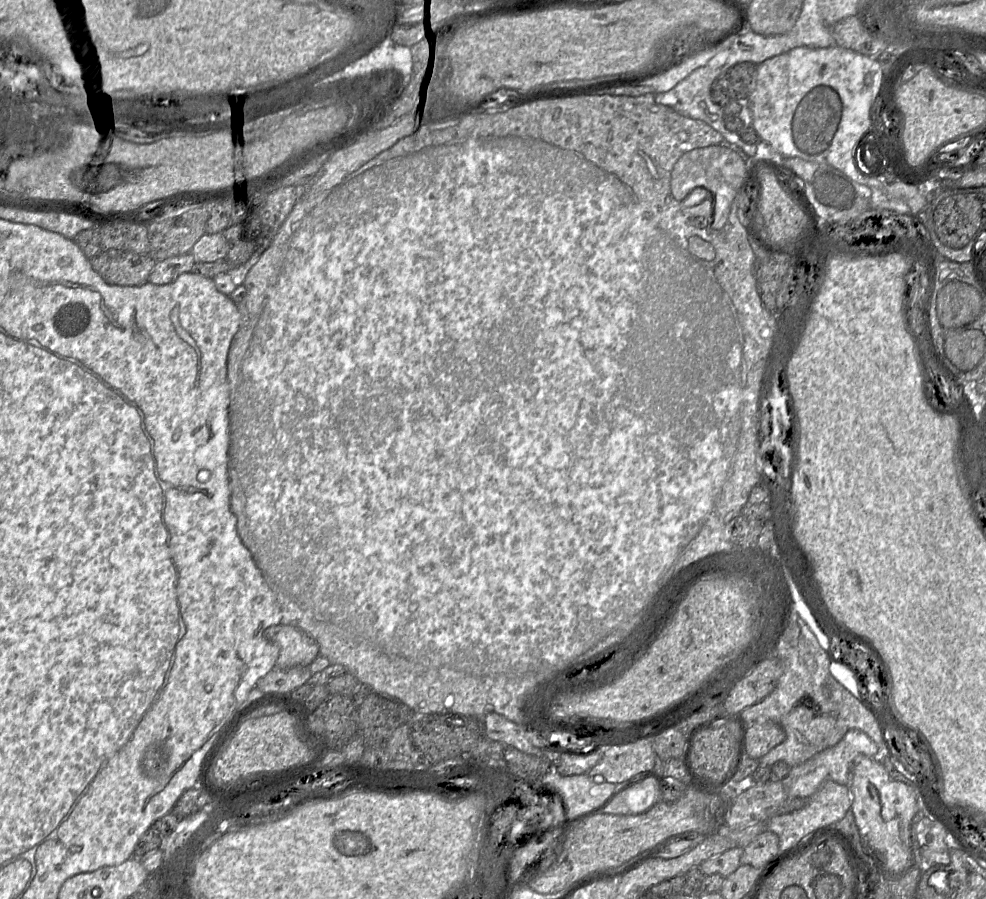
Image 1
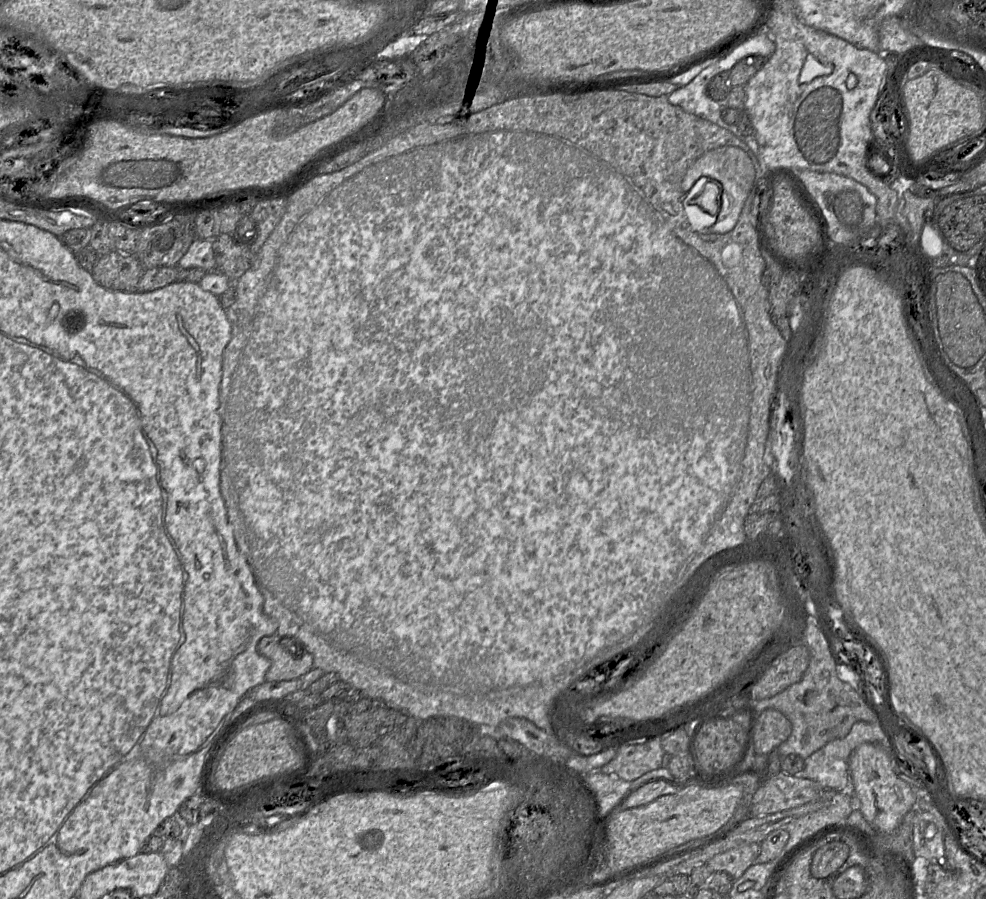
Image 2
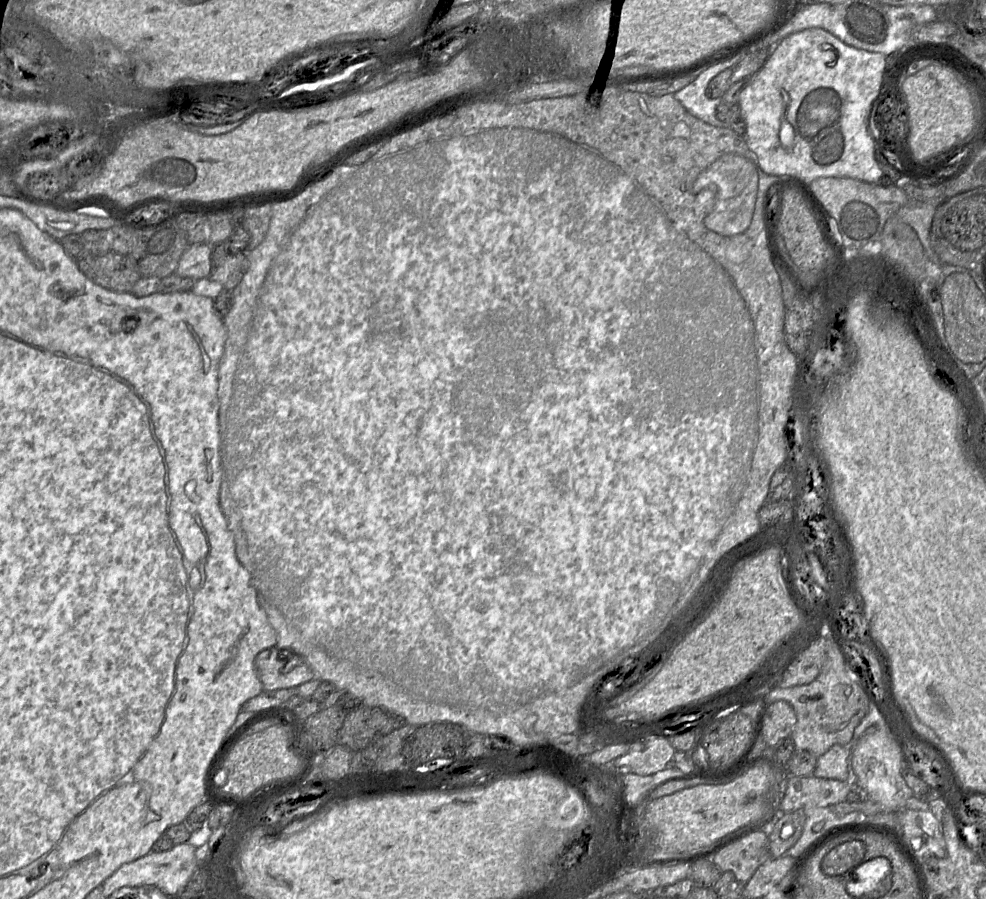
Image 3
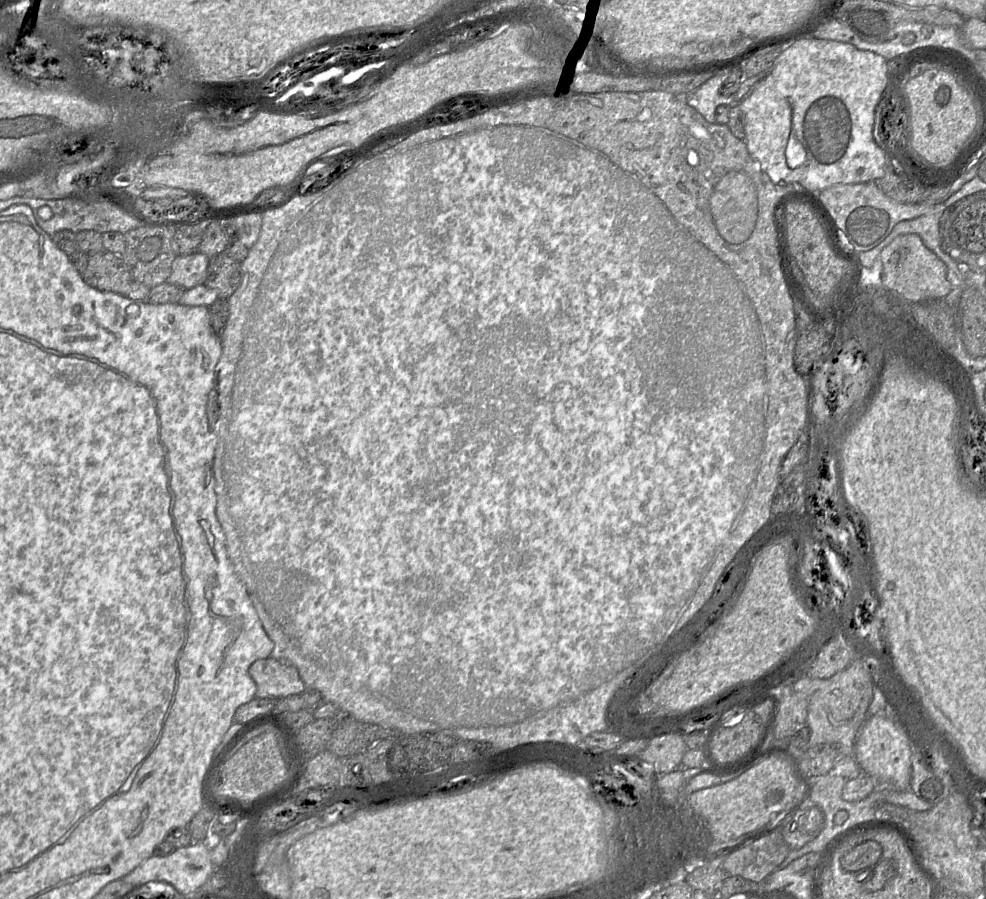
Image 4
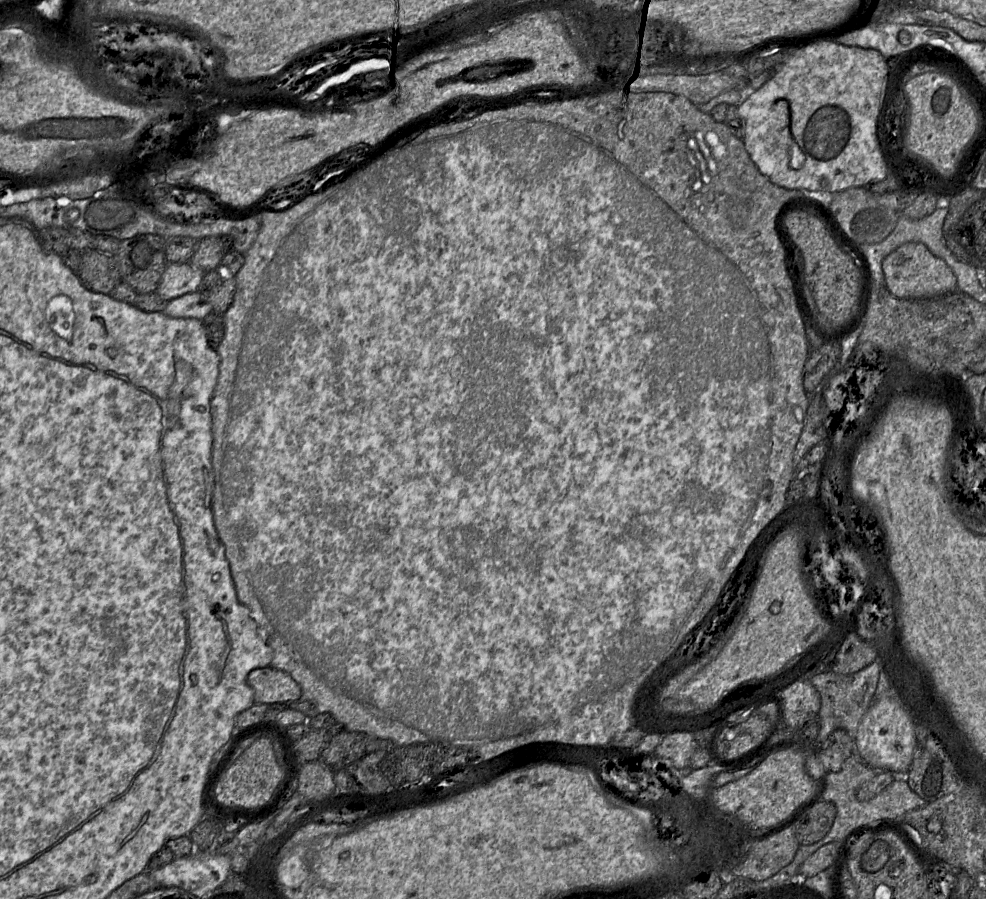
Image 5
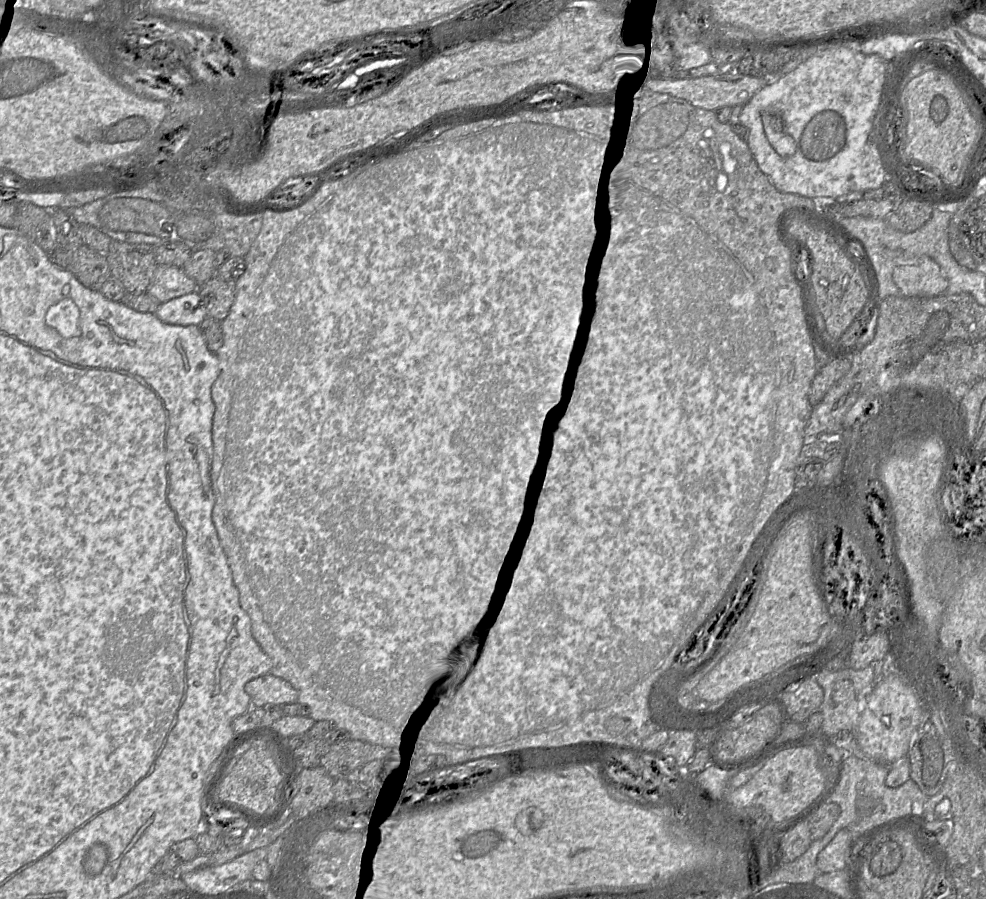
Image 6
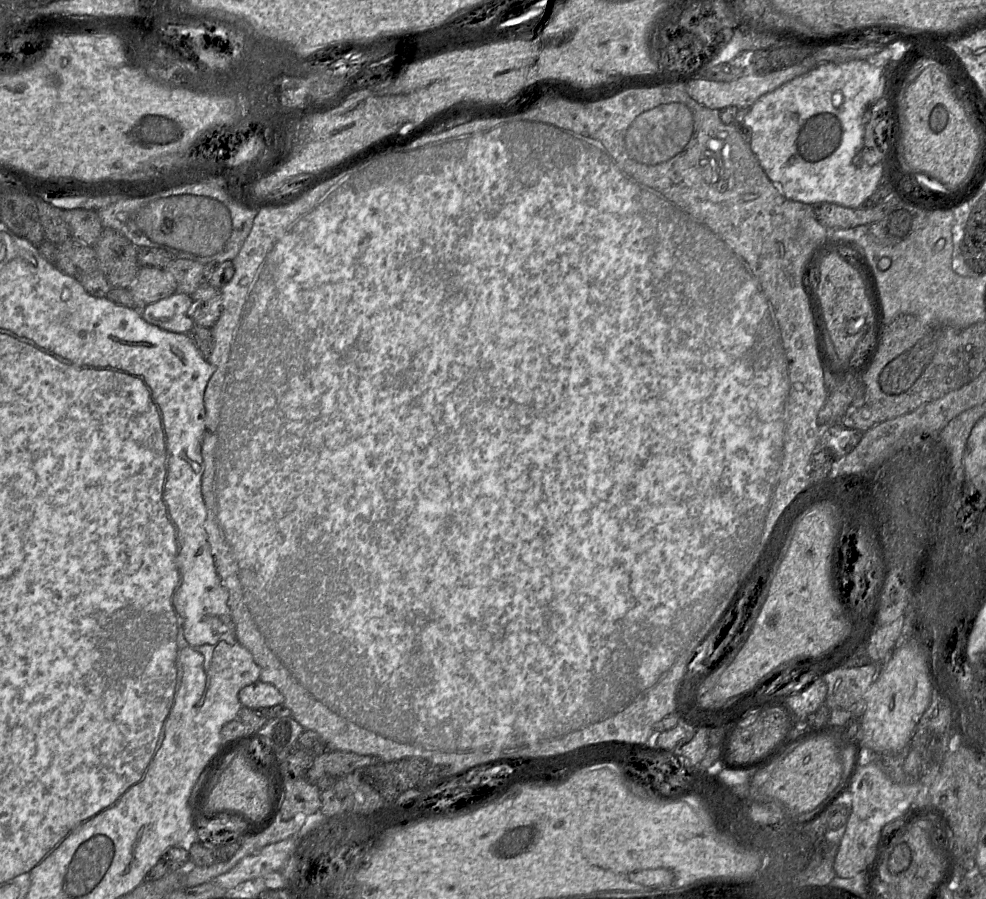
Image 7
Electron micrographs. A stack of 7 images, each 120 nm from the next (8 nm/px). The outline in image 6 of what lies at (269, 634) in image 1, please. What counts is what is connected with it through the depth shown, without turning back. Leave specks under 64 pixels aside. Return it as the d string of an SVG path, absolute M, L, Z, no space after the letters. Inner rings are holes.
M270 673L247 682L245 691L250 697L252 707L297 702L297 692L290 683Z

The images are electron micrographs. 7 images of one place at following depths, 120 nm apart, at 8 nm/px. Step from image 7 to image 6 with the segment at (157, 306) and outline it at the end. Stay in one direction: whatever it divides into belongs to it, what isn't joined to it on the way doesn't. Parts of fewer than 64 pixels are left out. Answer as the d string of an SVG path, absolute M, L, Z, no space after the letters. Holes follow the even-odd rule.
M193 291L161 303L155 315L167 324L199 326L206 319L206 308L199 292Z

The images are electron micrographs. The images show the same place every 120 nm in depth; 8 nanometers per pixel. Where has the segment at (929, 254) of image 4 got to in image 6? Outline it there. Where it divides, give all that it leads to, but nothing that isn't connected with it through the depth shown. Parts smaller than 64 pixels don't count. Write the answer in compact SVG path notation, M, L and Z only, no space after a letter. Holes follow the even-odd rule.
M927 255L915 256L896 266L893 280L904 297L934 297L948 288L939 265Z

